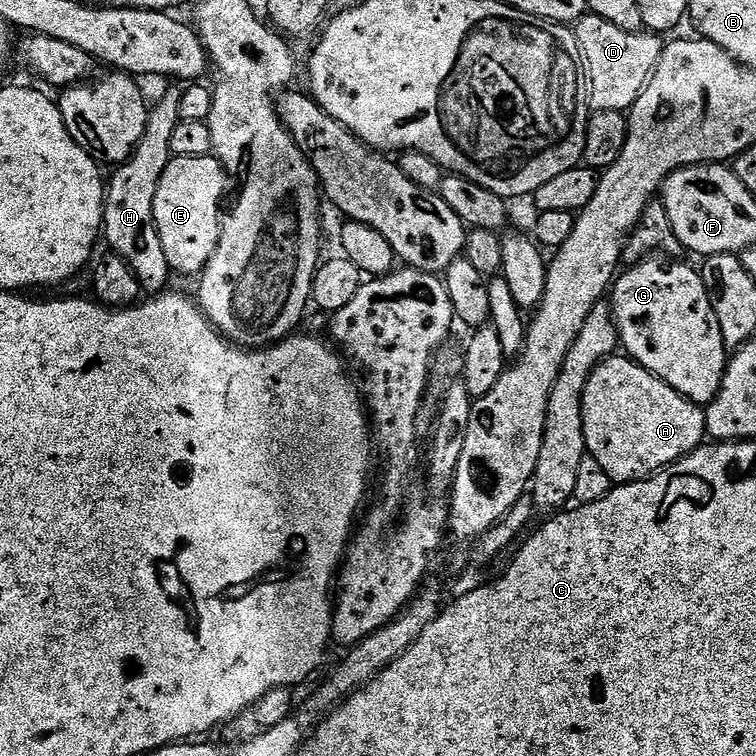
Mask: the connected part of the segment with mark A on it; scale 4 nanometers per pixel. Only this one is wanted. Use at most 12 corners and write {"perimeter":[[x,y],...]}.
{"perimeter":[[624,354],[586,382],[587,455],[617,485],[705,443],[701,405]]}

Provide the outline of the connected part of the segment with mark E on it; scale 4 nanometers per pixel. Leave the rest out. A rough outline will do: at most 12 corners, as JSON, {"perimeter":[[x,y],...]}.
{"perimeter":[[168,161],[154,222],[173,273],[203,273],[220,241],[226,169]]}

